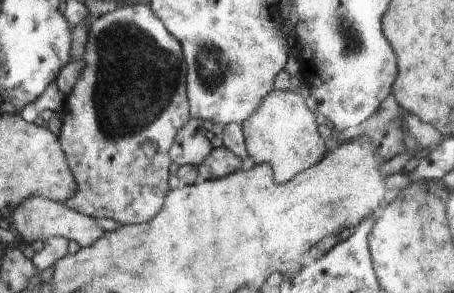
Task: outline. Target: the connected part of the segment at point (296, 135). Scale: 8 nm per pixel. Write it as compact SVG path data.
M275 88L242 124L248 154L253 156L257 165L270 164L273 170L277 170L281 182L291 180L295 174L319 162L327 150L323 138L319 138L315 115L307 108L300 92L281 92Z

